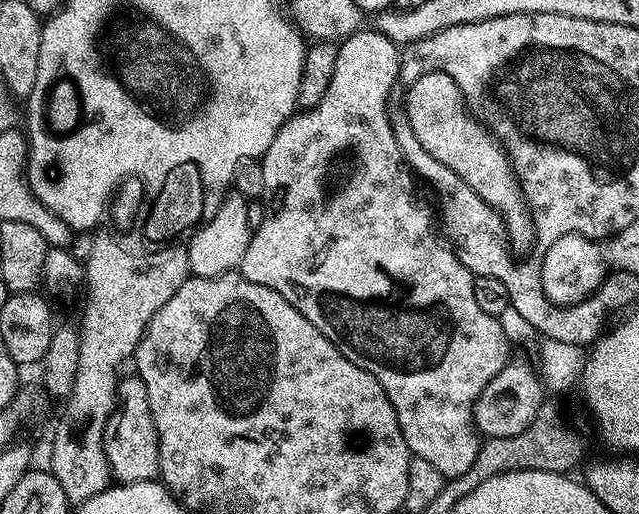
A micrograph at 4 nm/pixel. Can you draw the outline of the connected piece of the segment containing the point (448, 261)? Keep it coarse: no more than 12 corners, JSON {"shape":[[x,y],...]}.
{"shape":[[337,45],[238,270],[474,463],[499,317],[412,195],[401,47]]}

